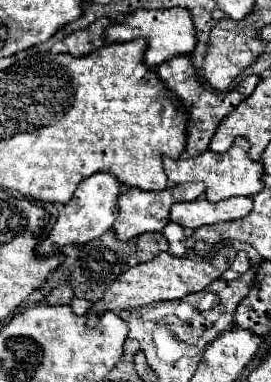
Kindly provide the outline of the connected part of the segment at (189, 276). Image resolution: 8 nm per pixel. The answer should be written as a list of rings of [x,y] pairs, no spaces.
[[[159,253],[155,259],[147,263],[139,263],[125,271],[115,283],[107,289],[103,299],[91,307],[89,313],[103,315],[105,311],[119,313],[123,309],[133,309],[133,307],[143,307],[149,303],[157,301],[171,301],[171,299],[181,299],[189,293],[199,293],[203,291],[211,281],[219,279],[221,273],[215,269],[209,261],[195,261],[187,257],[173,257],[169,253]]]

